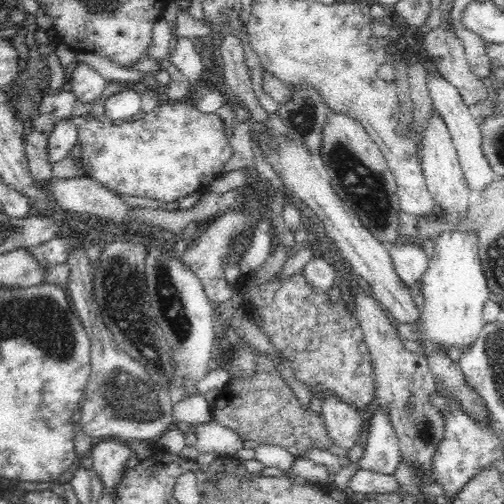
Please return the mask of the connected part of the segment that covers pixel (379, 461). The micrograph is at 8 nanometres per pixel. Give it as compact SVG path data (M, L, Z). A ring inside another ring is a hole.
M378 408L370 418L366 447L356 464L357 469L370 470L378 474L394 474L401 463L398 435L391 417Z

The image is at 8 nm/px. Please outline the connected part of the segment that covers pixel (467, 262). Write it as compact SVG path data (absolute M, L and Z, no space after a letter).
M460 220L454 222L455 229L442 232L434 240L434 254L429 258L428 270L420 280L423 307L417 323L395 323L400 340L414 340L437 346L447 351L457 346L460 352L472 346L484 323L482 309L488 300L489 288L478 256L478 237L475 230L459 228Z

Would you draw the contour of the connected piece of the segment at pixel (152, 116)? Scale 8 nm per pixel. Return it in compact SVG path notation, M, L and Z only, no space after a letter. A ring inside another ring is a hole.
M186 102L158 105L152 112L146 113L143 119L131 122L103 121L90 113L81 117L71 117L79 133L78 144L82 148L79 159L85 167L85 175L114 194L148 198L158 201L159 204L177 204L177 200L189 194L208 192L210 182L222 175L224 165L234 152L224 132L222 119L216 113L204 114L196 106Z

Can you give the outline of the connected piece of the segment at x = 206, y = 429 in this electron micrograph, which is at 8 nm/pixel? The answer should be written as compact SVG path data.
M213 420L194 424L192 429L197 436L195 447L199 452L214 452L218 455L234 456L237 454L237 450L243 447L244 440L236 431Z

